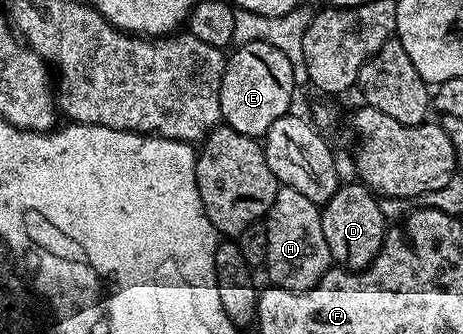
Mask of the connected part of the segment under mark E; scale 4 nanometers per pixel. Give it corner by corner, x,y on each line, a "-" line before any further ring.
243,42
237,49
227,57
220,84
222,122
236,128
236,132
261,139
280,116
291,113
290,101
296,89
292,64
288,64
288,56
280,48
267,42

